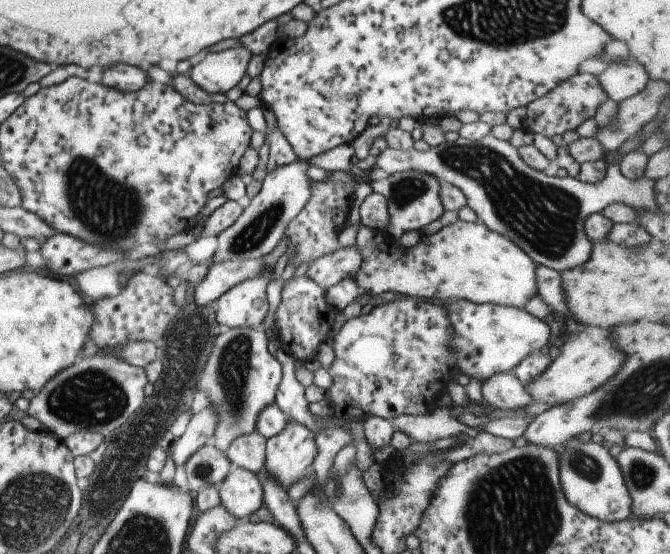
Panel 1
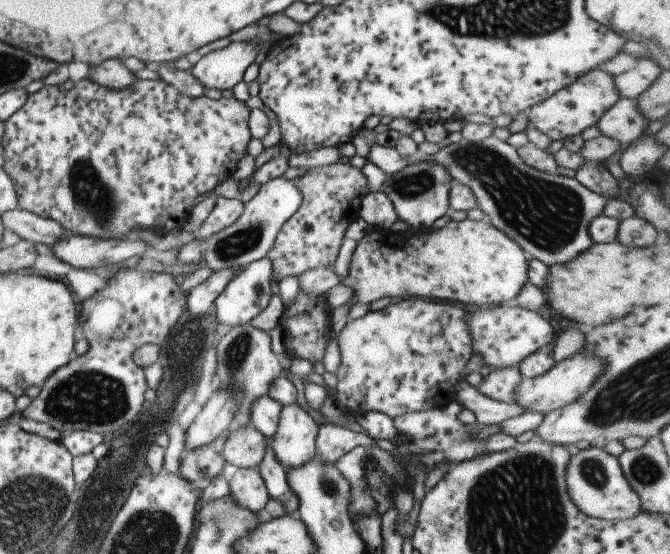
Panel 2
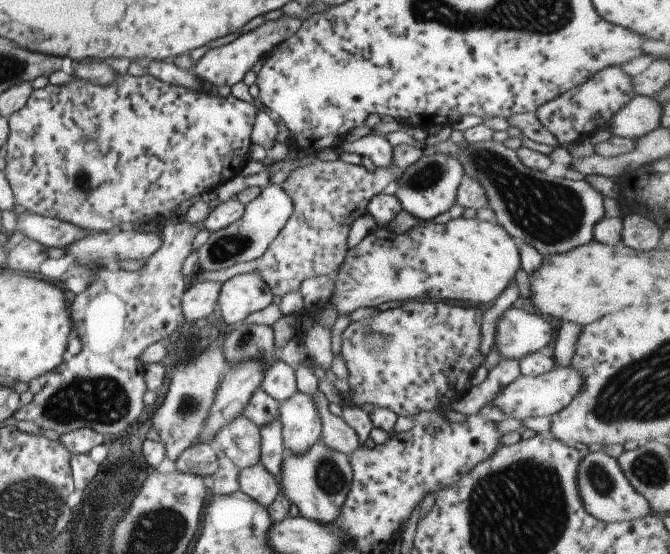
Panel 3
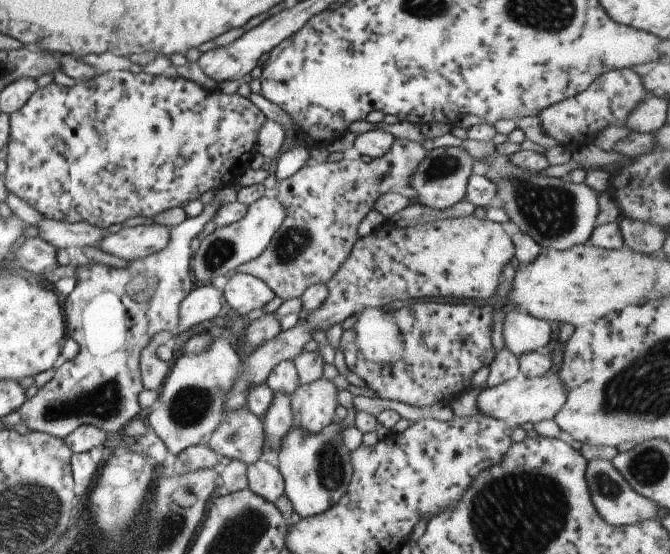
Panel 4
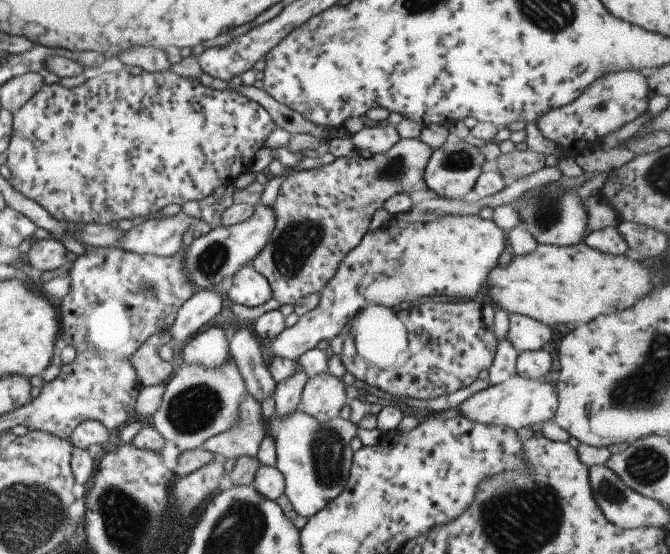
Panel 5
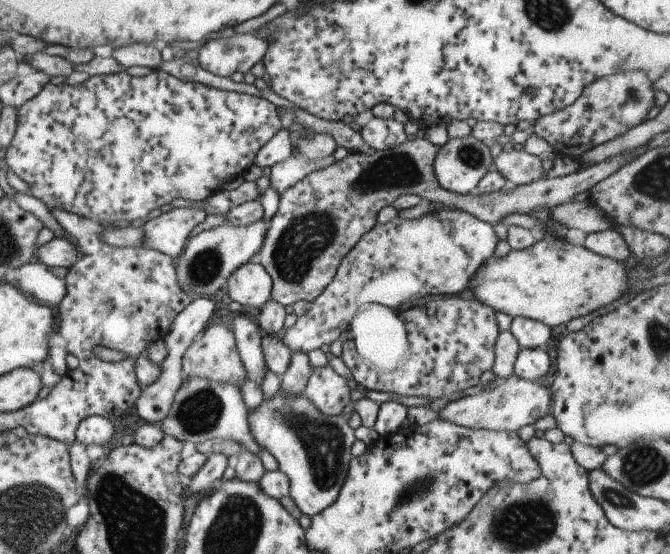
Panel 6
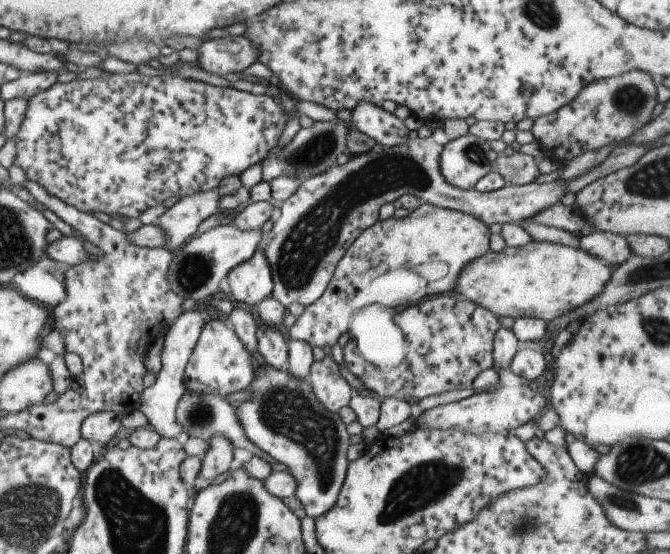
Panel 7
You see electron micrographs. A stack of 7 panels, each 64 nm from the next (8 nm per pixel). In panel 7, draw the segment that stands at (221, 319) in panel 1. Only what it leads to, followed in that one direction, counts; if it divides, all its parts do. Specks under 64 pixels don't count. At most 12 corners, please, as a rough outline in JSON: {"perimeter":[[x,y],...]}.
{"perimeter":[[263,250],[227,273],[233,301],[269,297],[272,278]]}

